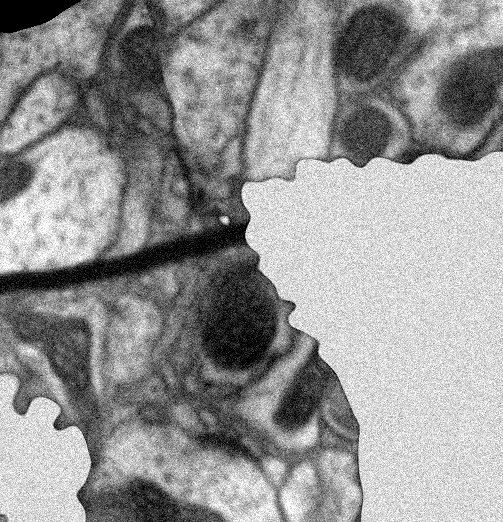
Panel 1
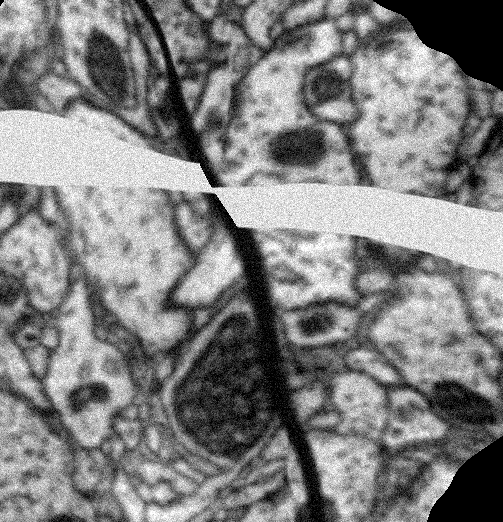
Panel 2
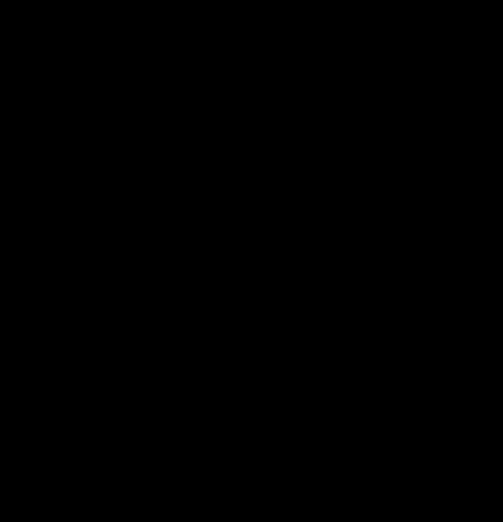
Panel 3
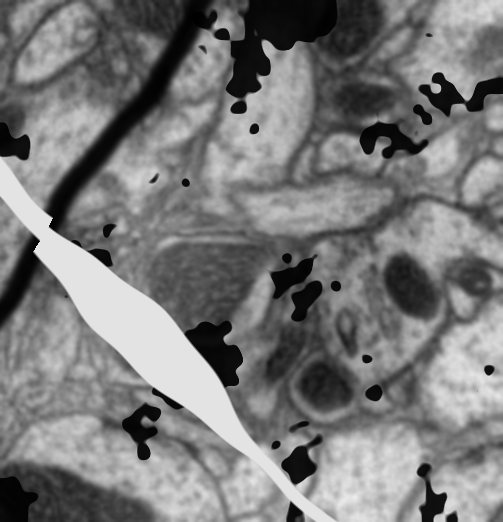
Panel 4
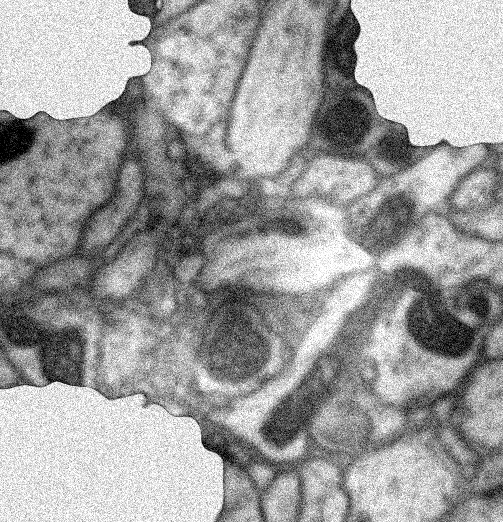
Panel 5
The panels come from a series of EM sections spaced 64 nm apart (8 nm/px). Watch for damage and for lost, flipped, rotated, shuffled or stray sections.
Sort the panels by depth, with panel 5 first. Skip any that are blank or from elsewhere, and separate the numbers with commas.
5, 1, 4, 2

